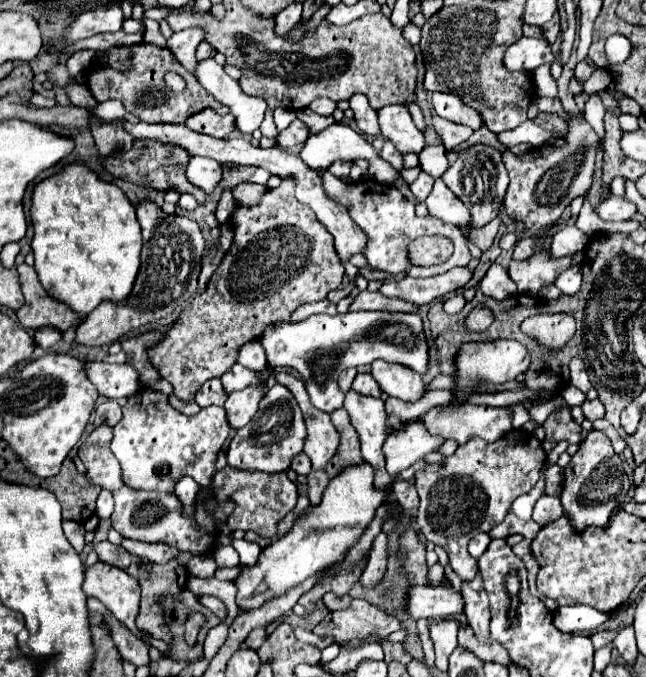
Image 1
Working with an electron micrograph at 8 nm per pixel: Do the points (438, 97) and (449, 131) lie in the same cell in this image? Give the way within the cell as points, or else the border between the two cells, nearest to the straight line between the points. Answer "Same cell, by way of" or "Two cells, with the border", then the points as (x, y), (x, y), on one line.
Two cells, with the border (435, 114), (441, 116), (441, 118), (444, 118), (445, 120), (455, 122), (455, 124), (468, 126), (469, 128), (472, 128), (474, 131)

